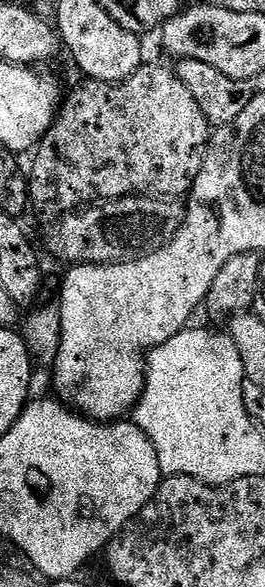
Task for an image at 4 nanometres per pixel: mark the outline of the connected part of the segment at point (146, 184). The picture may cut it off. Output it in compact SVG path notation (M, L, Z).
M143 65L118 83L82 81L67 99L65 96L61 100L54 122L33 148L30 191L40 206L50 207L55 203L62 207L58 209L77 209L91 201L121 199L125 195L159 197L178 191L187 186L196 156L207 142L206 126L206 116L171 68L169 71L166 67Z

